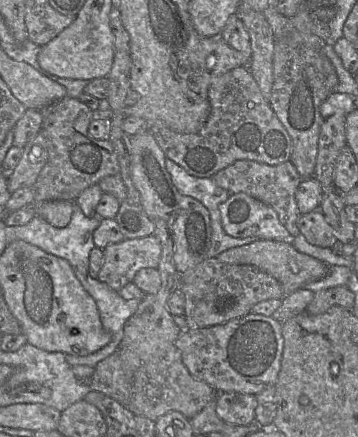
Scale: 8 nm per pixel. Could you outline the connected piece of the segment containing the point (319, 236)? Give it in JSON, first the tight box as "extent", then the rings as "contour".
{"extent":[298,210,338,248],"contour":[[[320,210],[301,214],[298,218],[298,228],[306,240],[323,248],[332,248],[338,241],[330,224]]]}

